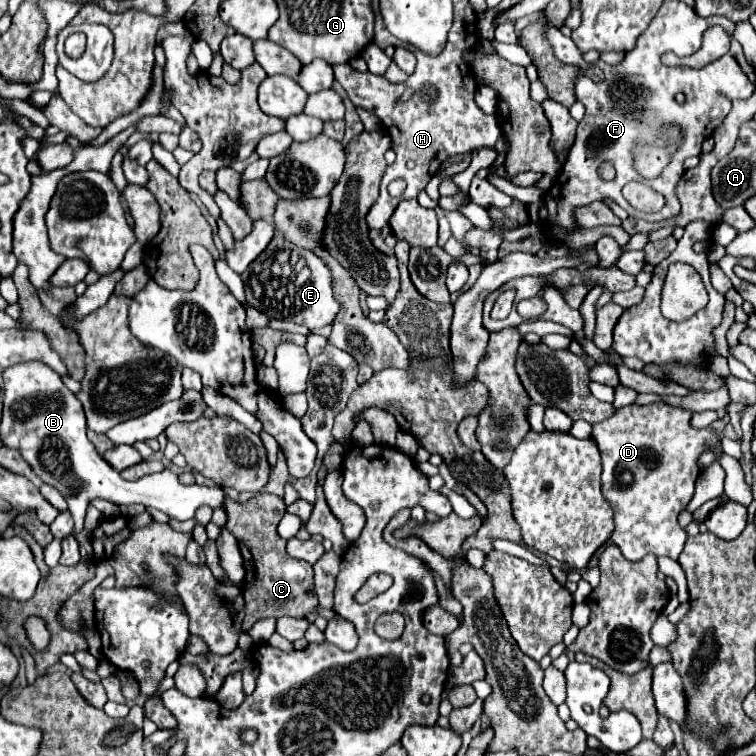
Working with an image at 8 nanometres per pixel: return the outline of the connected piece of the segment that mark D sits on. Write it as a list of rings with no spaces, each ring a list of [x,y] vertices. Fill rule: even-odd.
[[[658,401],[658,403],[642,405],[642,407],[638,407],[638,405],[622,407],[622,409],[618,409],[612,417],[608,417],[608,419],[604,419],[604,421],[600,421],[600,423],[594,425],[592,437],[596,439],[596,443],[598,443],[598,447],[600,447],[602,467],[604,467],[604,471],[602,471],[602,493],[604,493],[604,497],[610,501],[610,505],[612,505],[612,509],[614,509],[614,515],[616,515],[616,529],[614,529],[614,533],[612,533],[612,543],[618,545],[620,551],[622,551],[622,555],[624,555],[626,559],[630,559],[630,561],[640,561],[640,559],[646,557],[648,553],[652,553],[652,555],[656,555],[656,557],[666,555],[666,557],[670,557],[670,559],[678,559],[678,555],[680,555],[682,549],[684,549],[684,543],[686,543],[688,533],[684,531],[684,527],[680,527],[678,515],[688,507],[690,499],[694,497],[694,483],[696,483],[698,473],[700,473],[700,471],[698,471],[698,457],[700,457],[708,447],[713,451],[721,444],[723,432],[730,419],[729,414],[726,413],[725,418],[716,420],[710,426],[706,427],[706,429],[694,429],[694,427],[690,425],[690,417],[692,417],[692,411],[688,411],[688,409],[684,409],[684,407],[672,407],[672,405],[668,405],[668,403],[660,403],[660,401]],[[622,473],[630,473],[630,475],[632,475],[632,481],[630,481],[628,485],[624,485],[624,483],[620,481]]]

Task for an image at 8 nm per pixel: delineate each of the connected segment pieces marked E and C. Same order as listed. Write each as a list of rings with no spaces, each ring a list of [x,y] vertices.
[[[276,233],[268,243],[268,249],[248,265],[242,273],[246,299],[252,307],[266,313],[268,317],[306,325],[308,329],[320,329],[334,321],[342,305],[332,293],[332,271],[322,257],[310,249],[292,245],[282,233]]]
[[[258,493],[246,503],[238,503],[228,497],[224,505],[228,513],[226,529],[234,533],[240,545],[240,553],[244,557],[244,601],[246,601],[246,617],[242,621],[242,631],[250,631],[250,627],[266,617],[306,617],[310,611],[316,609],[316,591],[314,591],[314,571],[312,565],[306,561],[292,559],[286,553],[286,541],[278,537],[276,527],[286,513],[284,499]]]

